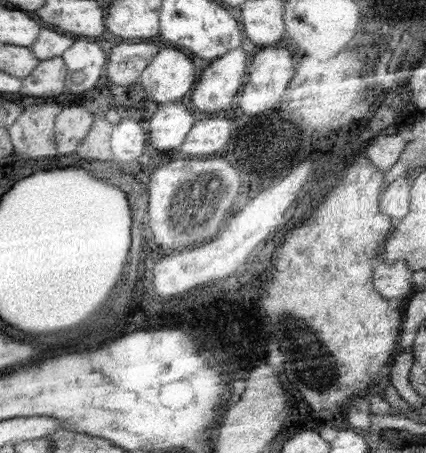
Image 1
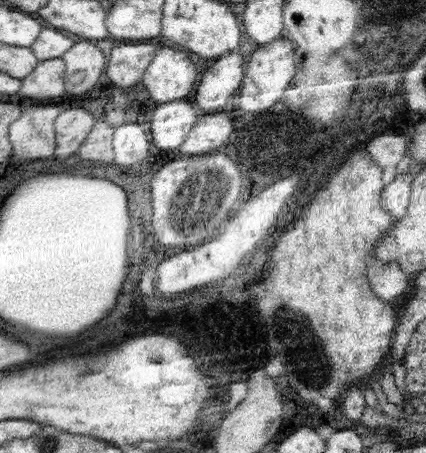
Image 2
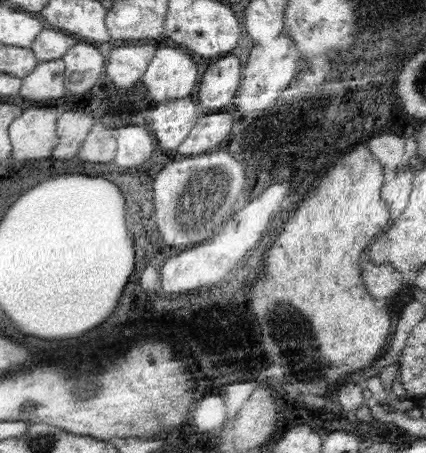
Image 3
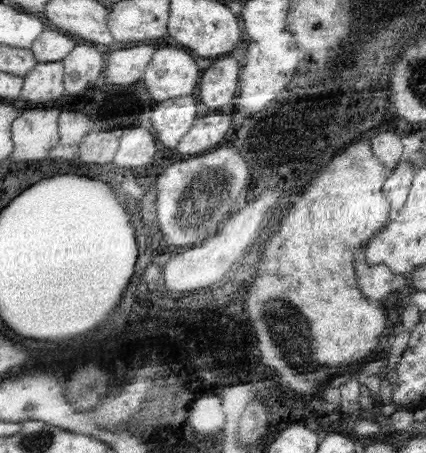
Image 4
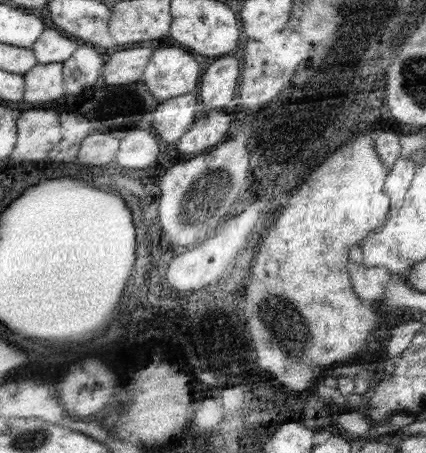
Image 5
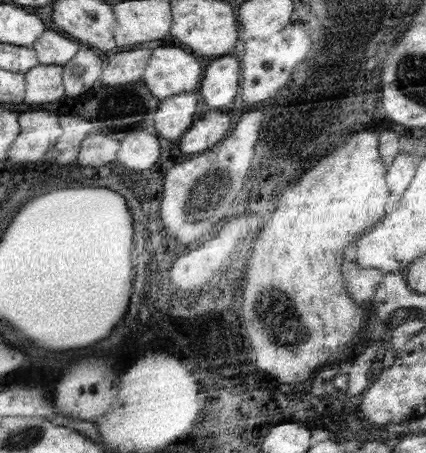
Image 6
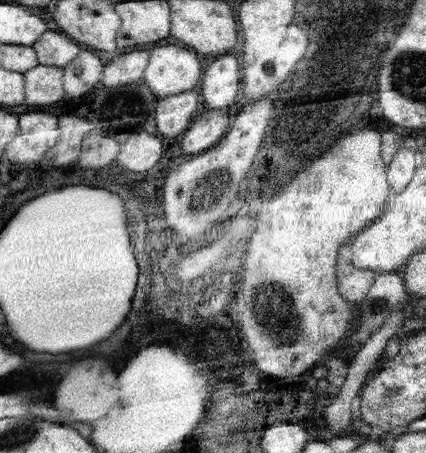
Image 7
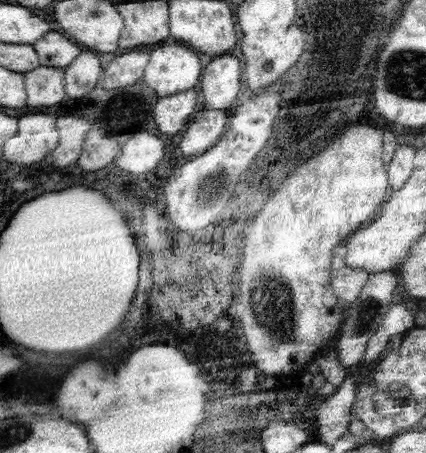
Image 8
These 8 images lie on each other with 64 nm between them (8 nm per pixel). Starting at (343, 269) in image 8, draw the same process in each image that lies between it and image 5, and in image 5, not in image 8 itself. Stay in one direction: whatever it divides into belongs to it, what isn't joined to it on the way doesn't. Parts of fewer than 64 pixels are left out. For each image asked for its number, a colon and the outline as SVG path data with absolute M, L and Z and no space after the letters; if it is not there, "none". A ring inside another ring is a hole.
5: M351 262L349 268L355 282L355 292L363 302L379 302L385 296L389 282L395 276L389 268L383 268L383 266L369 268L365 264Z
6: M347 262L343 264L343 272L347 276L347 284L349 284L349 296L359 302L359 304L367 304L375 298L381 282L385 280L387 272L379 270L379 268L363 268L357 262Z
7: M341 258L339 260L339 288L341 296L351 304L361 304L373 290L377 282L377 270L363 270L357 268L353 262Z

